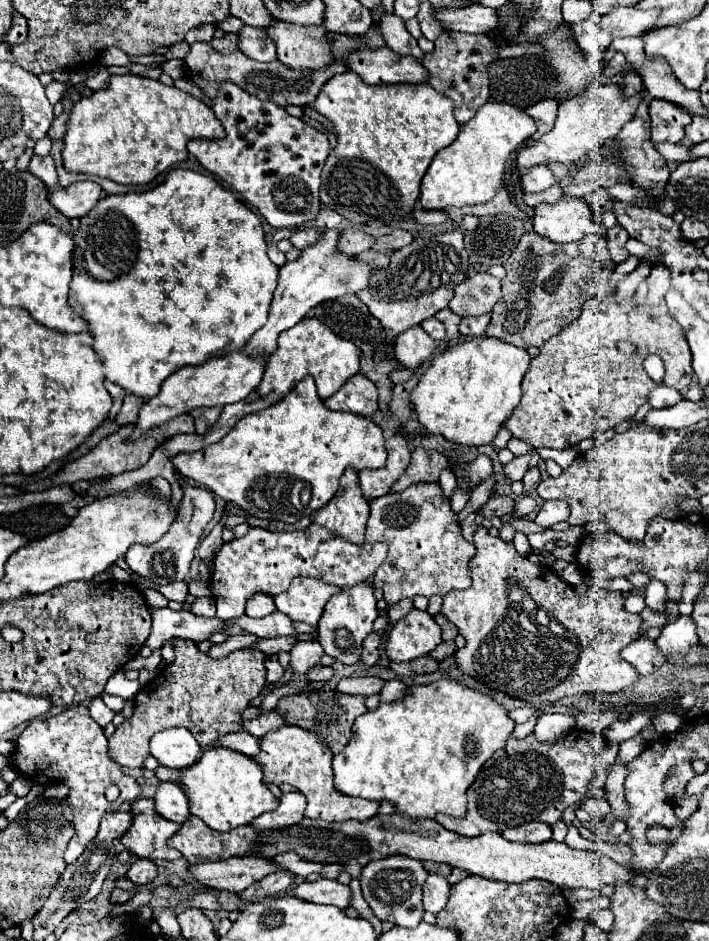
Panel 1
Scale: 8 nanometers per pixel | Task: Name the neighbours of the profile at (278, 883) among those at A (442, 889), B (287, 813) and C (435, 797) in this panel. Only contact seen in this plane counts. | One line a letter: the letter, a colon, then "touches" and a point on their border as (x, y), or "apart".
A: apart
B: apart
C: apart

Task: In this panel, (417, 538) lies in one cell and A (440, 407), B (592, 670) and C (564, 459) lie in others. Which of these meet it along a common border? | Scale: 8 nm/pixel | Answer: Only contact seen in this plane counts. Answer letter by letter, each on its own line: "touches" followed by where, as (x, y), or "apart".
A: apart
B: touches (471, 573)
C: apart

